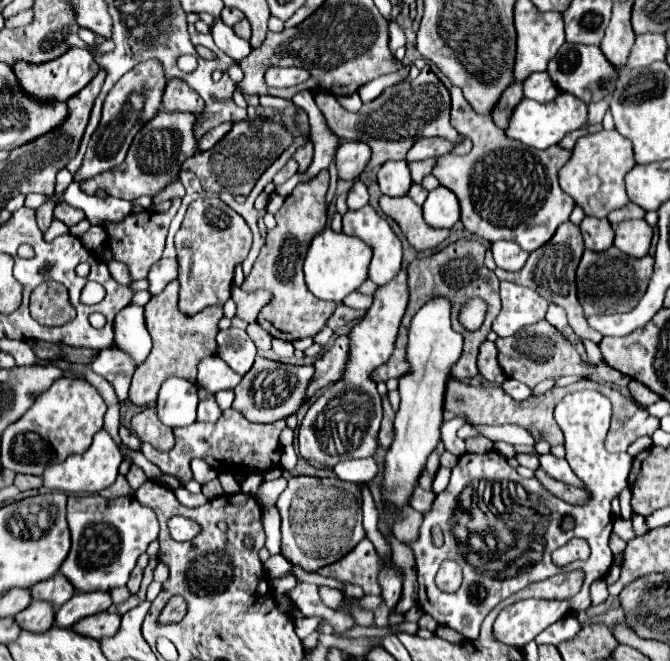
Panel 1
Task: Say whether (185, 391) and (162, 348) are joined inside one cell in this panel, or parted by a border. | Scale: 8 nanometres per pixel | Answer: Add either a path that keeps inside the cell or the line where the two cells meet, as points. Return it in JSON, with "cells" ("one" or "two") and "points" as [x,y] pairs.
{"cells":"two","points":[[155,406],[161,384],[163,384],[165,380],[168,380],[169,378],[176,376],[179,378],[185,378],[186,381],[196,384]]}

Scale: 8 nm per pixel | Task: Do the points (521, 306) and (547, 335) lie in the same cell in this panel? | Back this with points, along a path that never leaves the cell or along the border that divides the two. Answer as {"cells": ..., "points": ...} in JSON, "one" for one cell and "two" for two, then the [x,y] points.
{"cells":"two","points":[[499,337],[511,337],[515,332],[520,331],[521,328],[532,326],[546,319]]}

